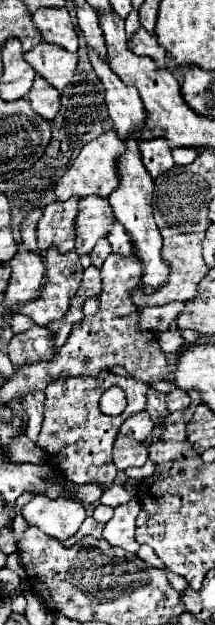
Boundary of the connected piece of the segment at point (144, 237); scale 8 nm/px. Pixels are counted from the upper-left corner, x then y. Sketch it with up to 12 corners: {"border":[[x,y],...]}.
{"border":[[139,140],[117,158],[109,196],[143,266],[143,290],[163,286],[169,266],[153,220],[153,178]]}

